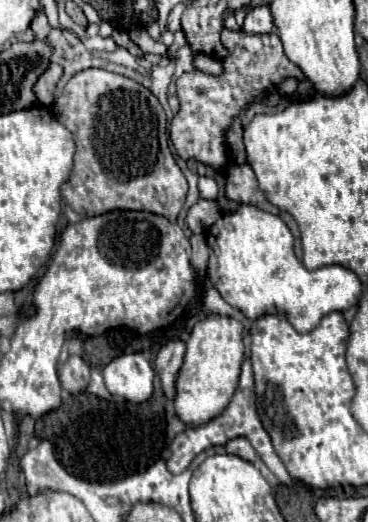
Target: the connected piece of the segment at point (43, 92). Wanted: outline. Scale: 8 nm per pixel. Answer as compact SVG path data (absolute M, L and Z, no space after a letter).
M50 64L50 68L38 78L34 92L44 106L54 104L54 92L56 92L56 84L60 78L62 78L62 66L58 66L58 64Z

